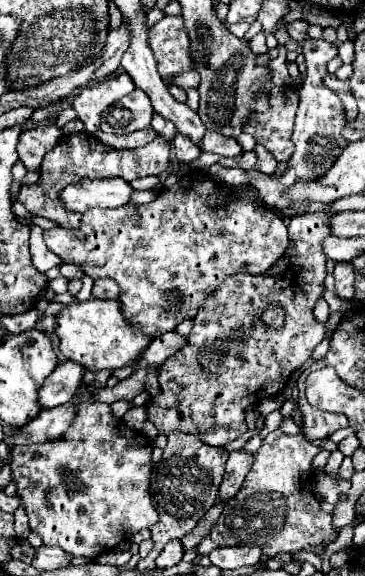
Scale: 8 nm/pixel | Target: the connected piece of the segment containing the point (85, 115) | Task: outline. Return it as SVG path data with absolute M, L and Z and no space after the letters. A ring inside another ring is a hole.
M120 73L118 77L110 77L100 83L88 83L72 101L78 117L86 125L88 133L96 133L100 129L100 115L108 105L116 103L120 97L134 91L134 81L128 73Z

